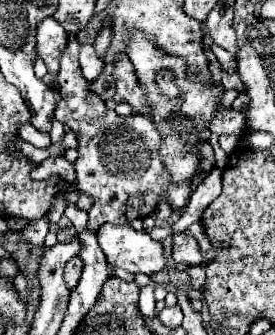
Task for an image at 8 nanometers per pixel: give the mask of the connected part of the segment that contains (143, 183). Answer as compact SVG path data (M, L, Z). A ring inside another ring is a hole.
M70 35L68 47L60 57L60 73L56 77L62 101L58 103L54 117L70 127L78 137L76 149L80 155L74 169L78 173L78 189L92 197L88 229L96 233L104 223L128 225L134 219L144 219L156 211L160 201L168 203L174 211L180 211L188 203L192 183L196 185L196 179L192 177L190 181L180 183L170 181L170 173L166 173L166 165L162 165L162 157L158 153L162 139L158 129L154 129L154 121L144 115L120 117L116 111L110 111L82 77L78 53L80 45L76 37Z

